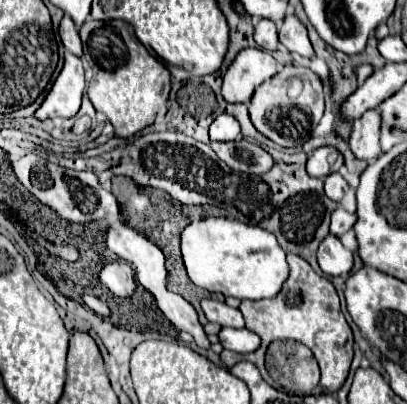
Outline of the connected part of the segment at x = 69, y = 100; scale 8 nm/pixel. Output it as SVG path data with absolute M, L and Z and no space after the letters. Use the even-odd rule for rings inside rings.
M65 53L65 65L55 79L49 95L35 111L37 119L53 119L73 117L81 107L81 97L85 91L85 77L83 77L83 63L79 57Z

